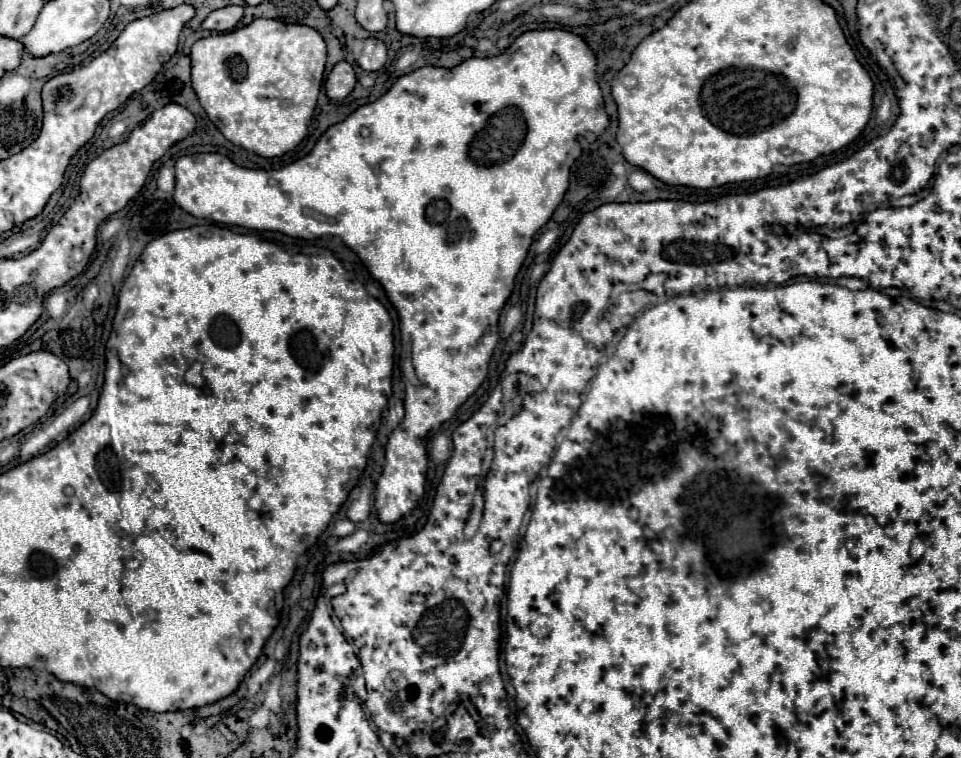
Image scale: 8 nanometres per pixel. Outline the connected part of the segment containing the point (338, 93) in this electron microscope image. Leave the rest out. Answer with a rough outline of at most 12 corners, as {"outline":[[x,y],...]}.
{"outline":[[339,62],[325,80],[331,100],[343,100],[355,86],[349,62]]}

